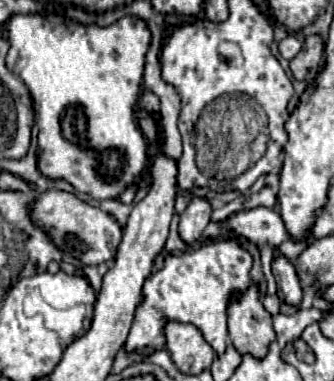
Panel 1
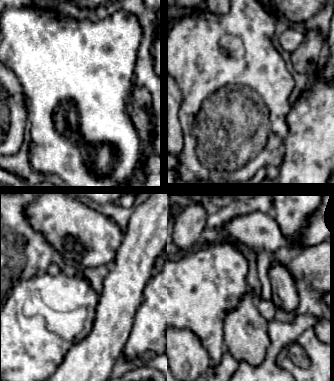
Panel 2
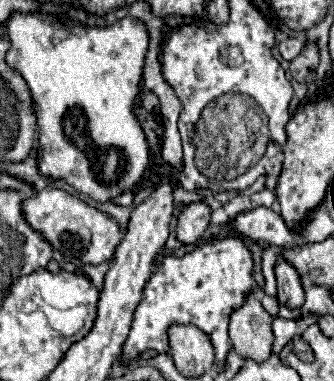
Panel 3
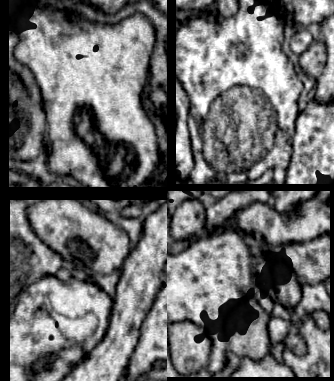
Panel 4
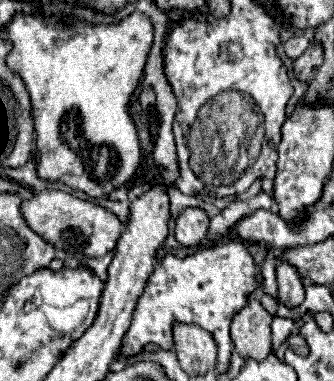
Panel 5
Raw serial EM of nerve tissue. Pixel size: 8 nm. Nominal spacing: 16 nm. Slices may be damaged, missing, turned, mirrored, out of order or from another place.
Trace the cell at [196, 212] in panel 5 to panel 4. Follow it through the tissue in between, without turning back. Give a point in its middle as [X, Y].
[187, 220]

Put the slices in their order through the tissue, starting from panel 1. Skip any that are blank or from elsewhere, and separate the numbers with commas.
1, 2, 3, 5, 4

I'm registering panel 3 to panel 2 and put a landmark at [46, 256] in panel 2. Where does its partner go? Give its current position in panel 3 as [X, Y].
[46, 253]

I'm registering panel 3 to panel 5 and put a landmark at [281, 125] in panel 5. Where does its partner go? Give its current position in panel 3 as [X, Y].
[286, 126]

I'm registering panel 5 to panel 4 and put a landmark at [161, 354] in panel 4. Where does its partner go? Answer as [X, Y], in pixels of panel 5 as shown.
[153, 338]

